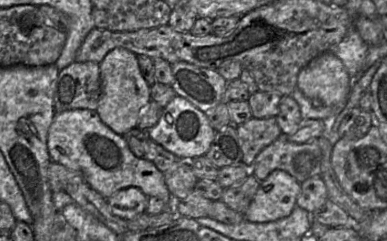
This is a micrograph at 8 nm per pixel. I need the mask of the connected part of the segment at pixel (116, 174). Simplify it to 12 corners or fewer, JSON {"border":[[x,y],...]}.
{"border":[[96,110],[55,113],[51,161],[105,199],[136,187],[175,211],[164,173]]}

